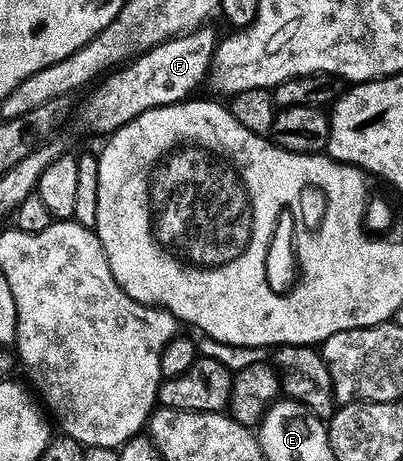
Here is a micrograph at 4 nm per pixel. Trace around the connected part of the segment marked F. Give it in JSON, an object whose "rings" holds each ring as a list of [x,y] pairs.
{"rings":[[[205,26],[176,40],[167,40],[109,75],[99,85],[101,88],[85,102],[80,112],[81,122],[103,138],[108,138],[150,110],[193,99],[199,93],[196,91],[209,79],[212,60],[216,57],[218,36],[210,29]]]}

